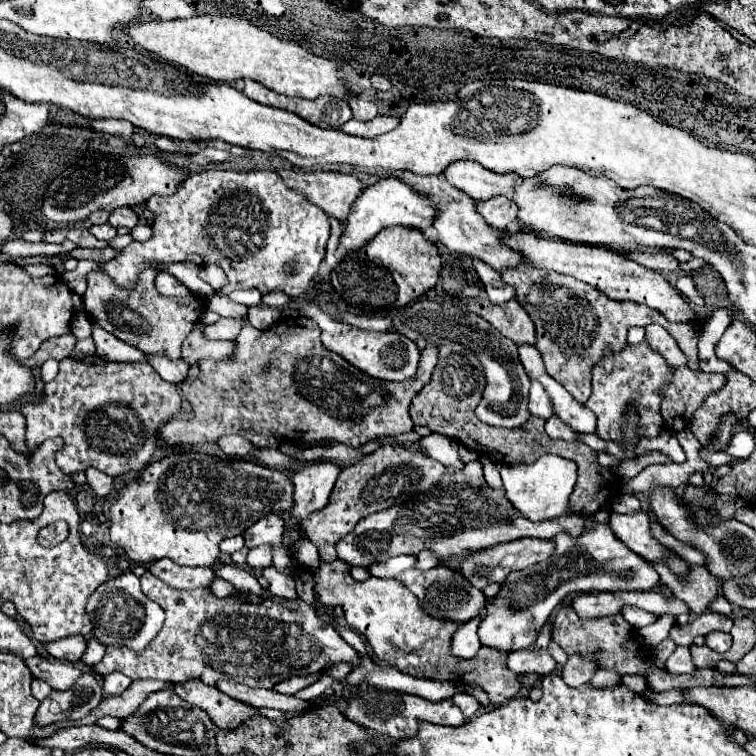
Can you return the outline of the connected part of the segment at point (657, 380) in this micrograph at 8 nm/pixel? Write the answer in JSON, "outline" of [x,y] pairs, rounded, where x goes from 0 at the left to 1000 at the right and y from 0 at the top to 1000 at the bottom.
{"outline":[[[854,451],[847,456],[828,456],[825,464],[804,467],[783,488],[783,522],[775,530],[791,552],[791,578],[799,583],[820,583],[823,546],[831,536],[841,536],[847,546],[847,573],[857,578],[870,578],[878,567],[878,554],[873,549],[876,515],[889,504],[889,483],[865,464]]]}

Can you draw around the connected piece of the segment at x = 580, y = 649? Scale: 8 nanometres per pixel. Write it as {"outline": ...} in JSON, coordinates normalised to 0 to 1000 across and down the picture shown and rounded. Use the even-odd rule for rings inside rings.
{"outline":[[[746,800],[746,803],[741,803],[741,808],[735,811],[735,819],[730,824],[730,848],[738,851],[743,856],[743,861],[751,866],[767,866],[767,869],[788,874],[791,885],[812,888],[820,896],[825,896],[825,893],[852,896],[857,911],[865,917],[876,917],[884,911],[910,911],[910,909],[923,909],[923,906],[931,906],[931,909],[937,909],[937,906],[955,906],[955,909],[997,906],[997,901],[992,896],[979,893],[979,890],[955,893],[950,885],[921,885],[918,890],[910,890],[910,893],[892,893],[892,890],[884,890],[881,885],[868,882],[860,872],[860,861],[849,851],[844,851],[841,832],[823,813],[810,813],[804,819],[788,819],[783,824],[767,824],[767,819],[762,819],[757,803]],[[831,848],[839,848],[844,853],[831,856],[828,853]]]}

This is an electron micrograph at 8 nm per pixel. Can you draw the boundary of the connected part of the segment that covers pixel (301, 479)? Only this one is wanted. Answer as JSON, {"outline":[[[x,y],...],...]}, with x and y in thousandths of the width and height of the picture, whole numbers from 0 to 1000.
{"outline":[[[437,610],[410,612],[386,628],[389,668],[384,673],[392,689],[407,687],[413,679],[431,671],[434,657],[447,634],[450,618]]]}

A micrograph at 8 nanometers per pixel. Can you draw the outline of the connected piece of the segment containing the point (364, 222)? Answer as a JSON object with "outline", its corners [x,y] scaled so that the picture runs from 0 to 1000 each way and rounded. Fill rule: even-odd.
{"outline":[[[511,234],[503,237],[495,245],[487,245],[476,261],[466,269],[463,284],[455,295],[455,306],[450,311],[450,319],[455,319],[458,332],[476,332],[481,329],[508,300],[519,298],[540,298],[548,303],[563,303],[571,298],[577,284],[577,276],[566,271],[566,263],[556,261],[553,255],[542,253],[526,234]]]}

